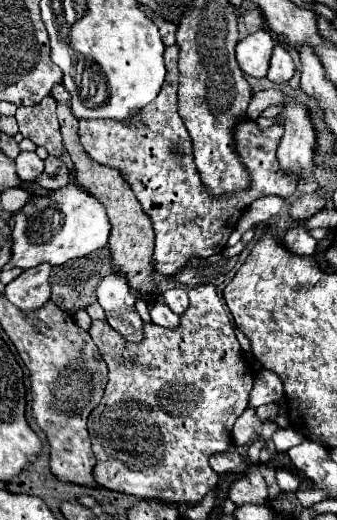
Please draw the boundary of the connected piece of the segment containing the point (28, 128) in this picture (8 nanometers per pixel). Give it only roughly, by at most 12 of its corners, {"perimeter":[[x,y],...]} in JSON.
{"perimeter":[[55,99],[19,107],[19,133],[53,157],[63,155]]}

